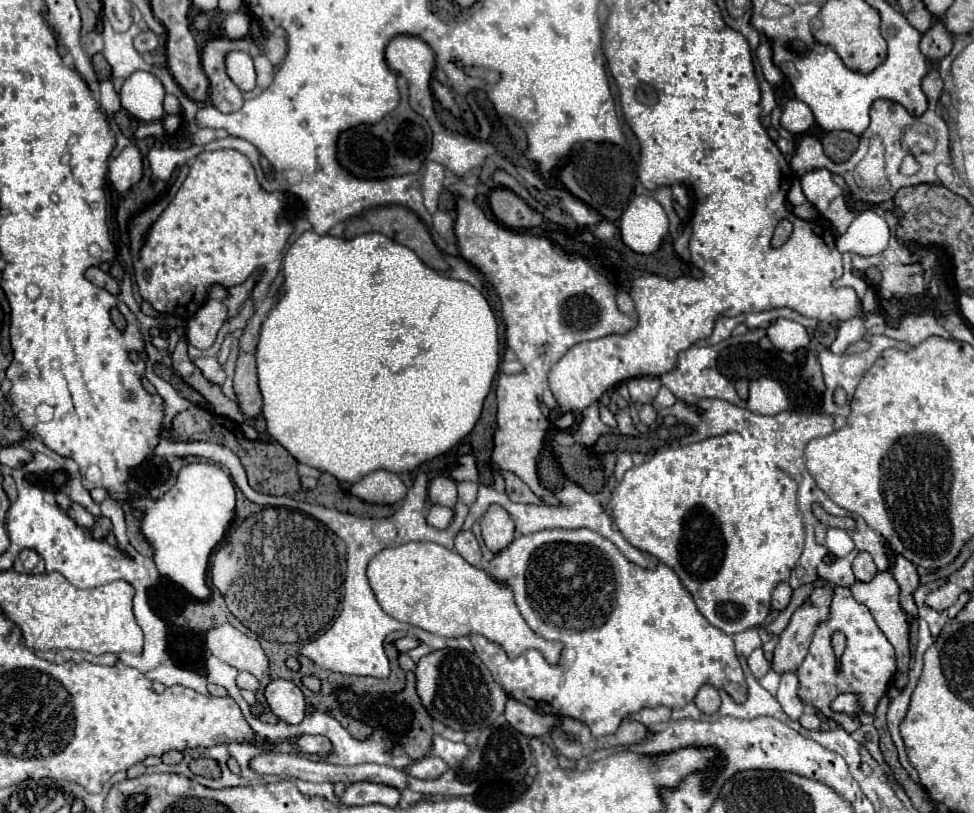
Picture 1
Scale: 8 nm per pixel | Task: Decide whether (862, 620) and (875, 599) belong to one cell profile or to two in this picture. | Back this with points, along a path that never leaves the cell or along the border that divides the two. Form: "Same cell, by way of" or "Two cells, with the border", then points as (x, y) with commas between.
Two cells, with the border (850, 588), (855, 600), (859, 604), (867, 606), (877, 626), (883, 631), (887, 640), (895, 647), (897, 671), (891, 686)

